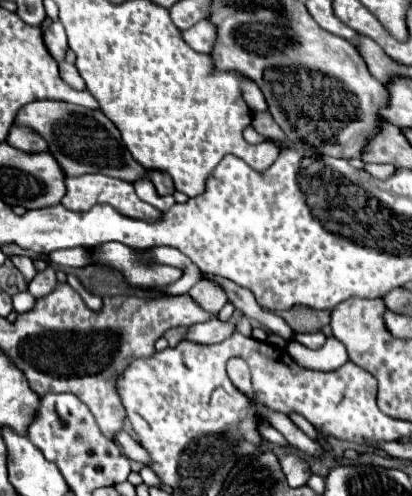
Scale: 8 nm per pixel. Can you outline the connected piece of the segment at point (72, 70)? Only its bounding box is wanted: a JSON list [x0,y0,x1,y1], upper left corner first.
[59,62,85,90]

